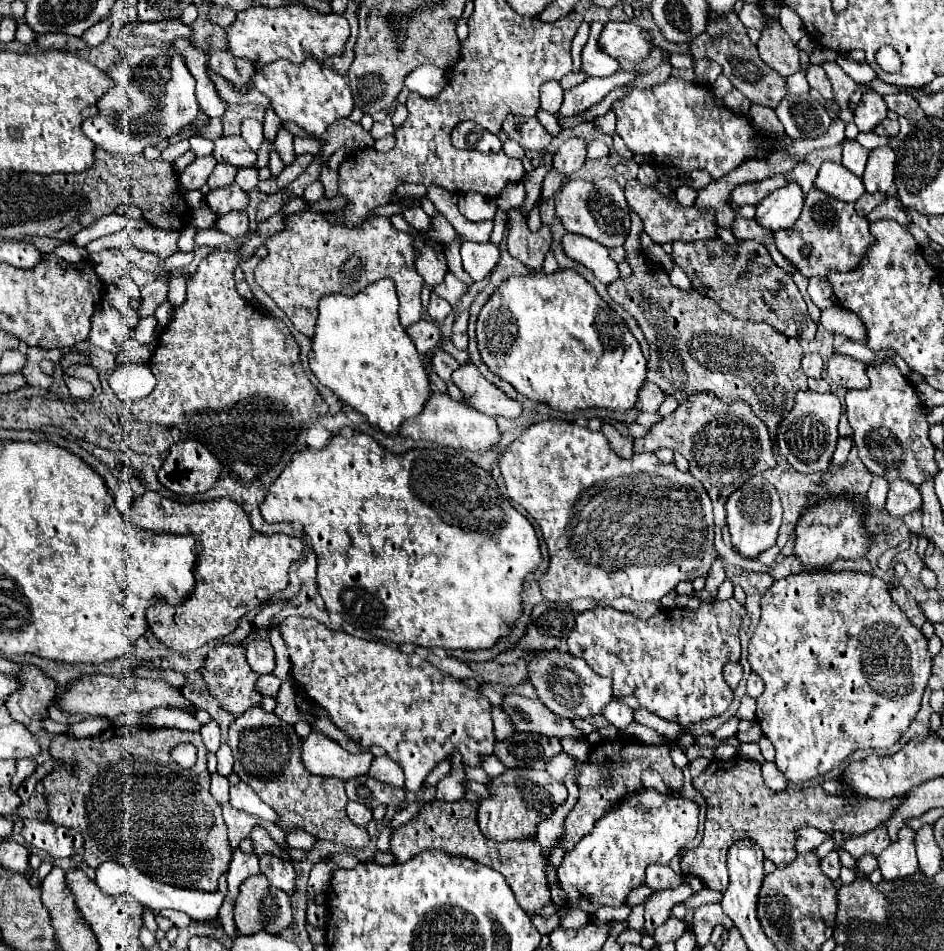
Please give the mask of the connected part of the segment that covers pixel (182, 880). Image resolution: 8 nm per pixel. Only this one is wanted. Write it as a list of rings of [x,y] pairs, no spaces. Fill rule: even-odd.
[[[111,726],[105,732],[93,736],[93,738],[83,738],[83,740],[73,740],[65,734],[59,734],[53,742],[51,742],[51,756],[55,760],[61,760],[63,764],[59,764],[51,774],[47,774],[43,778],[45,784],[45,800],[49,806],[49,818],[53,824],[59,826],[67,826],[67,828],[75,828],[81,832],[83,840],[85,840],[85,862],[91,868],[97,868],[101,862],[105,860],[113,860],[113,862],[127,862],[133,866],[133,862],[139,862],[139,866],[143,868],[145,874],[149,874],[151,878],[157,878],[159,882],[177,886],[177,888],[189,888],[189,890],[205,890],[205,892],[215,892],[217,890],[217,880],[221,874],[227,872],[229,862],[231,862],[231,846],[227,840],[227,828],[221,816],[221,804],[213,800],[211,792],[209,792],[209,770],[207,770],[207,748],[199,736],[199,732],[183,732],[177,728],[139,728],[139,726]],[[181,742],[191,742],[197,746],[199,750],[199,760],[197,764],[187,772],[173,772],[171,768],[177,768],[171,760],[169,760],[169,750]]]

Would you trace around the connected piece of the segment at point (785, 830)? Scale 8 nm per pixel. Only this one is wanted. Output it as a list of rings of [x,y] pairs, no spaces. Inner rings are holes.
[[[731,758],[727,762],[711,762],[709,768],[693,780],[693,786],[699,788],[707,800],[707,820],[703,840],[697,848],[689,850],[681,858],[683,874],[691,874],[701,878],[701,882],[713,890],[725,892],[729,884],[729,876],[725,870],[725,852],[727,848],[743,836],[755,840],[769,860],[775,862],[777,868],[787,866],[797,854],[793,850],[795,830],[801,826],[823,828],[825,832],[843,832],[845,836],[861,836],[873,828],[877,828],[899,804],[899,798],[881,802],[867,800],[851,802],[851,806],[837,794],[829,796],[821,786],[809,786],[803,790],[783,790],[771,792],[761,778],[759,764],[743,758]]]

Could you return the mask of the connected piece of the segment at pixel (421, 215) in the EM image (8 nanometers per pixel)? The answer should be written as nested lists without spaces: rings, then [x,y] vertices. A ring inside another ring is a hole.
[[[409,206],[409,208],[403,208],[403,210],[401,210],[401,216],[409,222],[409,226],[413,226],[413,228],[419,230],[419,232],[429,230],[429,226],[431,226],[429,216],[421,210],[421,206]]]

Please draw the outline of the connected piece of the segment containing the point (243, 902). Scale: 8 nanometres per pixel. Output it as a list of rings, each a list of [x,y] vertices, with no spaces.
[[[249,876],[235,902],[235,926],[241,934],[255,934],[267,930],[275,934],[291,924],[291,902],[283,890],[271,886],[263,876]]]

